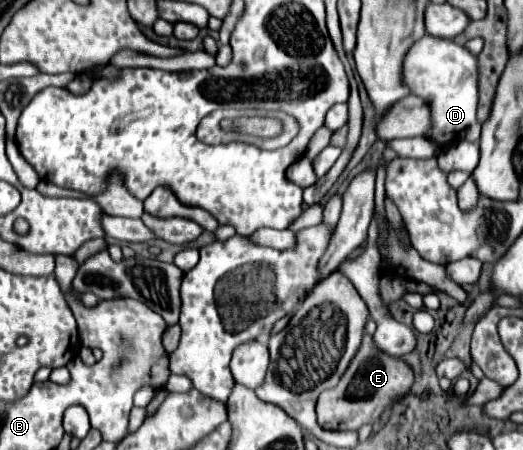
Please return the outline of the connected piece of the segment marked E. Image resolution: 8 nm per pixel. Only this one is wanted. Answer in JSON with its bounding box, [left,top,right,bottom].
[317,334,413,430]

